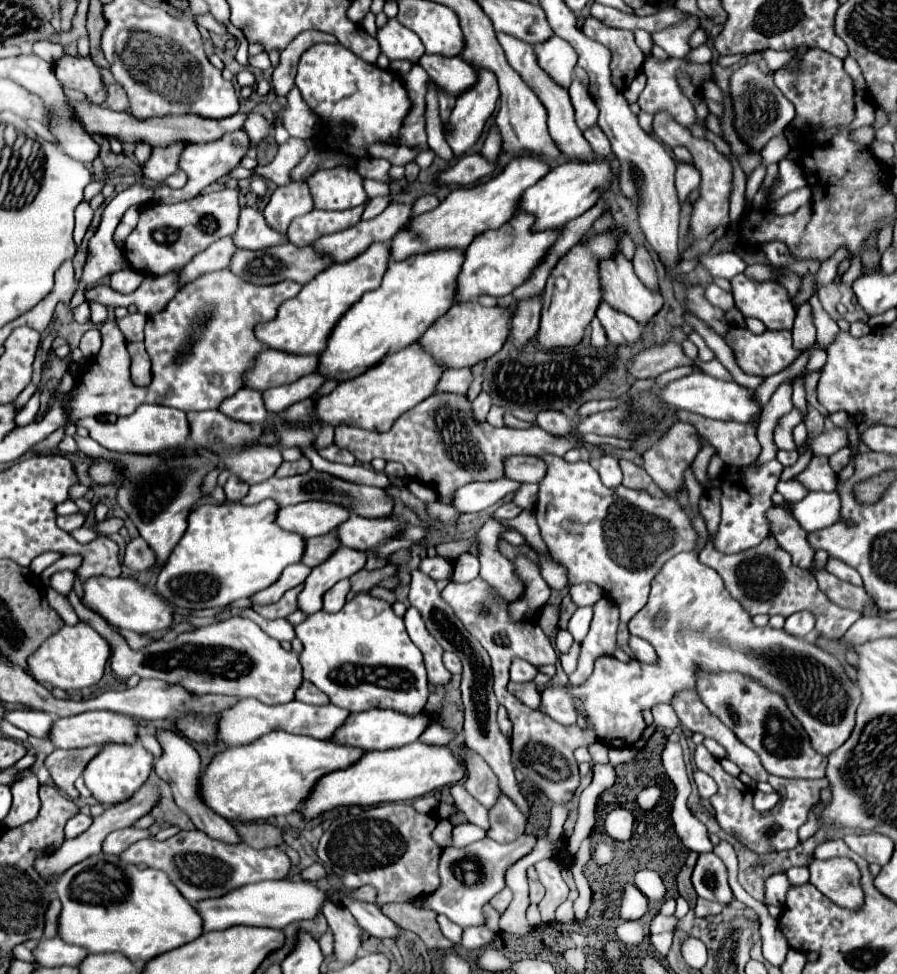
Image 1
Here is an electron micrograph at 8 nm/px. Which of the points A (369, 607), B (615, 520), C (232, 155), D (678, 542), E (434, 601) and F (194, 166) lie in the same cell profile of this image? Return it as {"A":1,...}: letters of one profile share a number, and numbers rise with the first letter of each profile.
{"A":1,"B":2,"C":3,"D":2,"E":4,"F":3}

